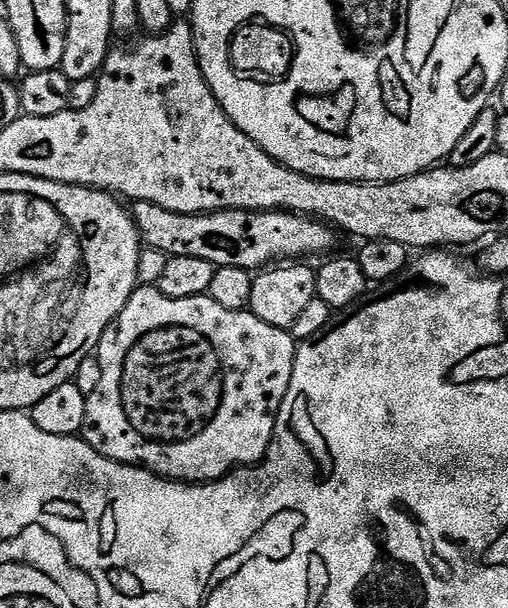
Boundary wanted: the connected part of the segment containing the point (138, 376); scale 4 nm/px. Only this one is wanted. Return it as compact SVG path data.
M154 286L137 287L124 309L104 331L94 349L94 359L100 365L100 377L98 386L94 386L94 390L87 393L84 402L82 438L94 451L100 452L108 460L147 468L157 476L177 482L211 482L219 480L221 476L226 476L235 469L259 465L264 455L268 453L276 425L276 415L282 406L282 398L286 398L286 390L290 386L297 343L289 329L270 326L247 310L243 312L226 310L218 306L218 302L214 302L207 294L190 298L166 298Z

